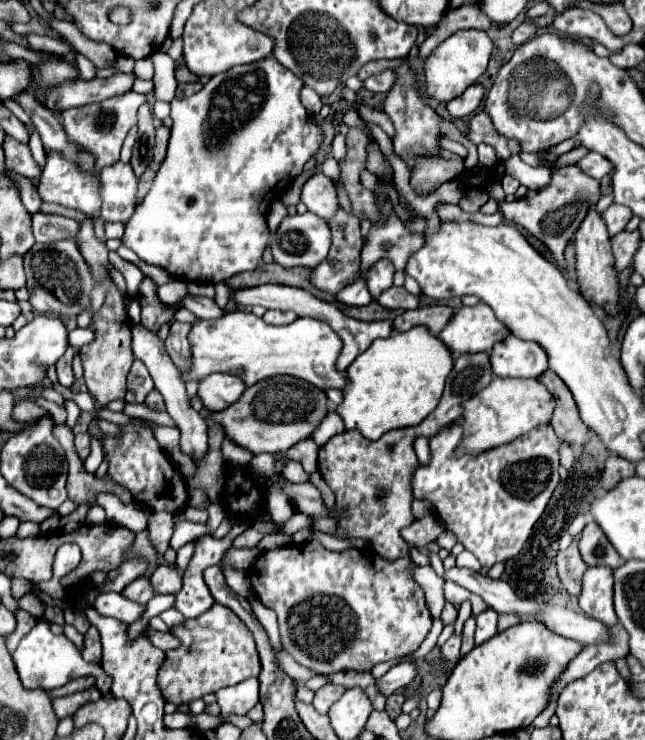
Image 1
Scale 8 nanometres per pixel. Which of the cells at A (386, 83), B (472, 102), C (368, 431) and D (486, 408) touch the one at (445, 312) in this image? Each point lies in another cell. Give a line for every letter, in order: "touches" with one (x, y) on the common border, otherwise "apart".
A: apart
B: apart
C: touches (416, 326)
D: apart

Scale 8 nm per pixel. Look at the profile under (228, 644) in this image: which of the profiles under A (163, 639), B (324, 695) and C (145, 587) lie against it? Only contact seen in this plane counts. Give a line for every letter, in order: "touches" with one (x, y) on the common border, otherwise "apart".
A: touches (179, 640)
B: apart
C: apart

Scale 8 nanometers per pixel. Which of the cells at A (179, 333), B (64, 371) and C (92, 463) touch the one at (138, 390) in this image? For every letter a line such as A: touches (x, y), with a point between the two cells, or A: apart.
A: apart
B: apart
C: apart

